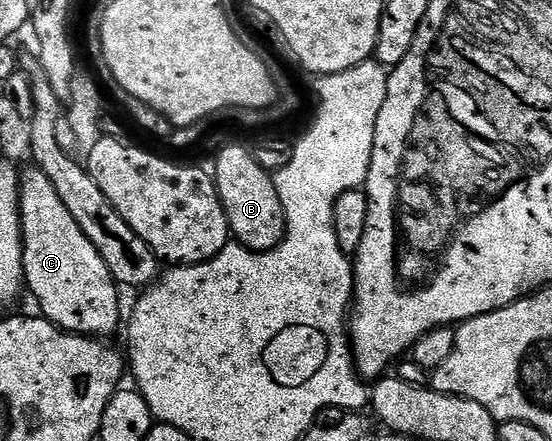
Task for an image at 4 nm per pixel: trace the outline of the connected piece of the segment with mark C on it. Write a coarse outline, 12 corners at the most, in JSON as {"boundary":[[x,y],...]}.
{"boundary":[[36,167],[19,179],[23,279],[56,327],[107,339],[119,292]]}

